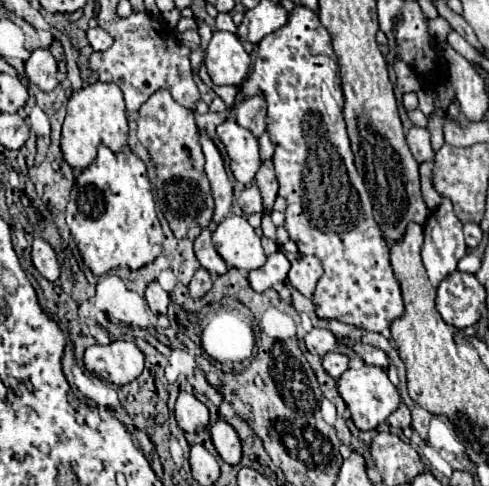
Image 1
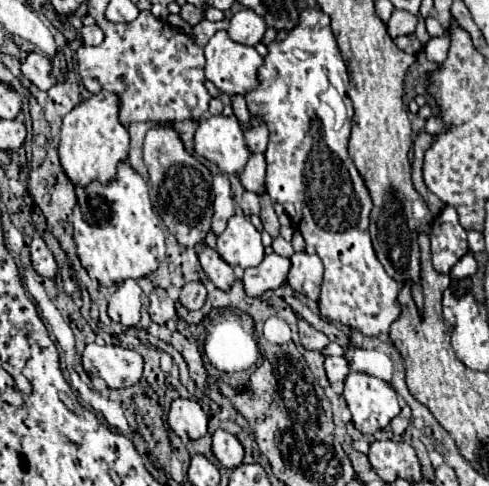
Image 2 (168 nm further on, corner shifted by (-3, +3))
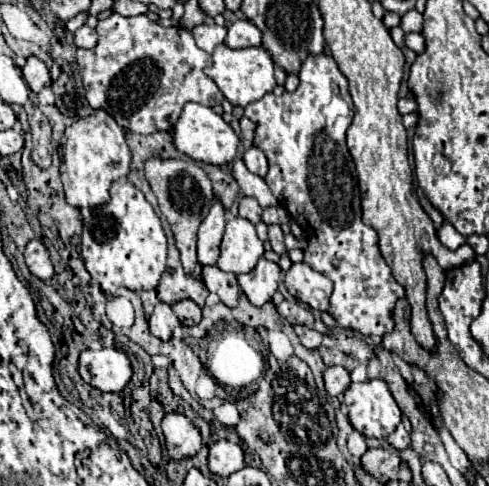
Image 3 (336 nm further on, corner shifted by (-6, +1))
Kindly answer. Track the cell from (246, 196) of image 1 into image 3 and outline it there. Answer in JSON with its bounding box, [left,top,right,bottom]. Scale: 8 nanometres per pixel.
[238,196,262,224]

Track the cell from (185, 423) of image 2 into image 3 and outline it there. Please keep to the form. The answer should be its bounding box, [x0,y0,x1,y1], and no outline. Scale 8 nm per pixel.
[162,412,202,462]

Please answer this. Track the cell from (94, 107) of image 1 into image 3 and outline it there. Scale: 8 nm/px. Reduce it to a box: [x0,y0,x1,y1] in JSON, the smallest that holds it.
[58,110,130,208]

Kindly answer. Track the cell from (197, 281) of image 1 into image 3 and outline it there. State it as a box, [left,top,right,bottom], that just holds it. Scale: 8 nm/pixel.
[172,300,202,326]

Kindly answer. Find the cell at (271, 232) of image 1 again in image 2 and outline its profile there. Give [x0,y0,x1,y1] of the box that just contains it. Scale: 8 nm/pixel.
[273,236,295,258]

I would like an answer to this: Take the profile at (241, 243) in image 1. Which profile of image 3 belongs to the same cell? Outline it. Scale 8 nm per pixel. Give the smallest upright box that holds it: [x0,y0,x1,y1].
[218,216,264,274]

